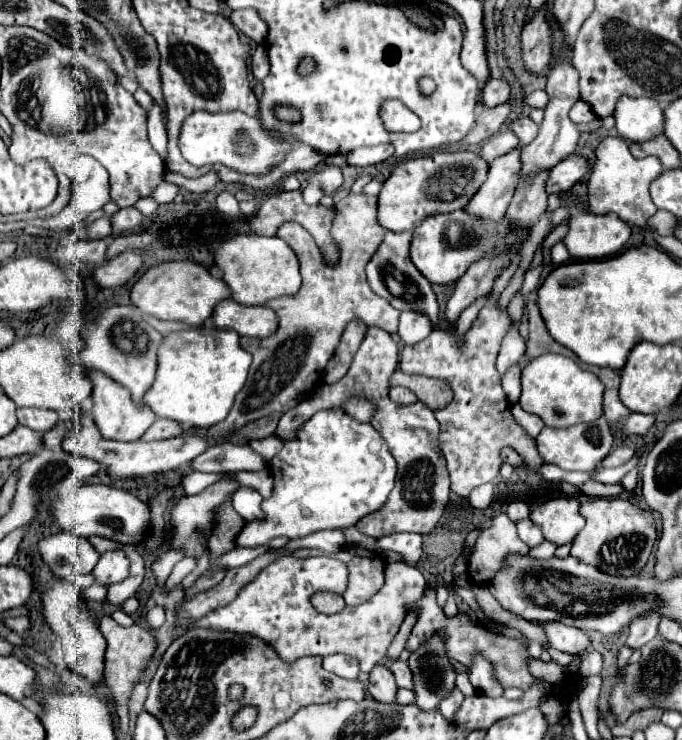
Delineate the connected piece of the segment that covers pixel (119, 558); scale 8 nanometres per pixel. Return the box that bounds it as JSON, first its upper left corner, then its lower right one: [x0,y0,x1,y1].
[93,551,129,587]

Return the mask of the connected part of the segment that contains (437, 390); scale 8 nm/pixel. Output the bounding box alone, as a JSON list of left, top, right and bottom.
[391,371,453,411]

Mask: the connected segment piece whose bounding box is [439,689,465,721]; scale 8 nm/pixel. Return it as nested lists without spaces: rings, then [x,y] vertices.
[[[453,689],[453,693],[451,693],[447,699],[443,699],[443,701],[441,701],[441,705],[439,705],[441,715],[443,715],[447,721],[453,721],[453,717],[455,717],[457,709],[461,707],[463,699],[465,699],[465,697],[463,697],[463,693],[461,693],[459,689]]]

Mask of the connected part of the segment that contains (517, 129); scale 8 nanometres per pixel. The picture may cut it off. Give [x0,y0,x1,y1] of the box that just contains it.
[511,115,539,145]

